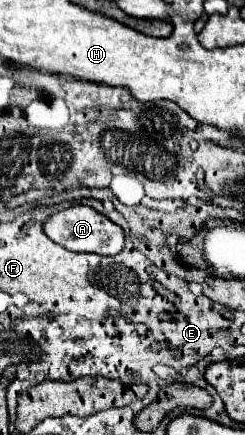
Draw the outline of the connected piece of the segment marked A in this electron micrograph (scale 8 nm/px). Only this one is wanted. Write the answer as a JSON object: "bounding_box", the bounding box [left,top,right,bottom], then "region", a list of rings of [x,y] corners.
{"bounding_box":[45,204,125,256],"region":[[[81,204],[53,214],[45,222],[45,234],[53,242],[61,244],[63,248],[67,248],[71,252],[93,252],[99,256],[115,256],[125,248],[125,230],[121,226],[117,226],[115,222],[111,222],[101,212],[97,212],[89,206],[81,206]]]}

